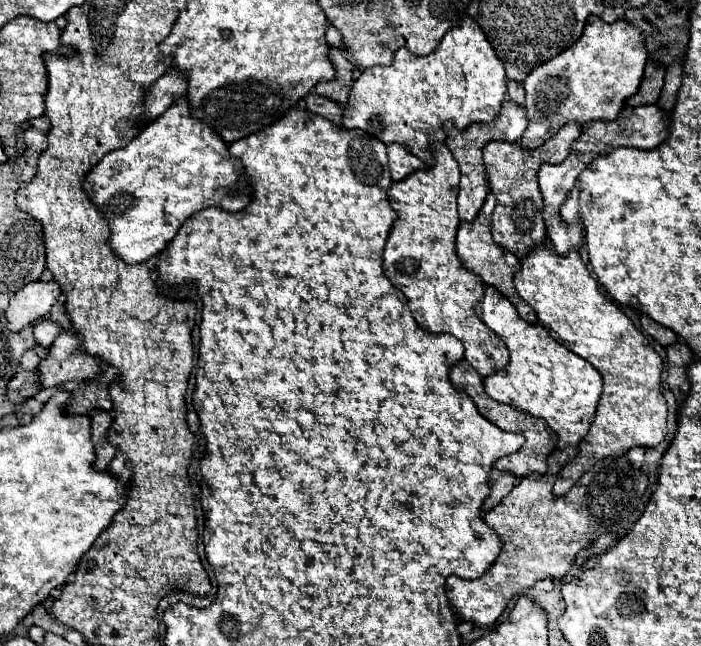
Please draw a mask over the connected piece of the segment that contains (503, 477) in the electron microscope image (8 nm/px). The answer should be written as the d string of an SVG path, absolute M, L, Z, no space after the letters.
M493 470L491 472L491 494L483 504L483 512L489 512L491 508L495 508L511 492L511 488L517 486L517 482L519 478L515 478L515 474Z

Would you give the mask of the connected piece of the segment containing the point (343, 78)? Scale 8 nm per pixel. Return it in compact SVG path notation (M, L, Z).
M331 48L331 62L337 70L337 76L331 82L319 82L315 86L315 92L337 102L339 106L345 106L353 84L353 62L347 60L347 56L337 48Z

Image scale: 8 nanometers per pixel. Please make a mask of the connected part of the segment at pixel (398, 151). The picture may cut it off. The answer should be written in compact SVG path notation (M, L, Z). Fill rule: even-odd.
M389 144L387 156L389 156L389 170L393 180L403 180L405 176L409 176L409 172L425 168L425 164L417 156L403 150L403 146L399 144Z

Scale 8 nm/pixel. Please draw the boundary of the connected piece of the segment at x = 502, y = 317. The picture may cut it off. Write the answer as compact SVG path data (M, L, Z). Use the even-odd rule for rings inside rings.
M483 286L483 300L475 306L477 316L505 342L509 348L509 364L483 380L485 392L503 404L523 408L535 418L543 418L559 436L557 446L577 446L595 418L601 398L601 376L581 356L563 348L541 324L525 322L515 306L497 292L495 286Z

